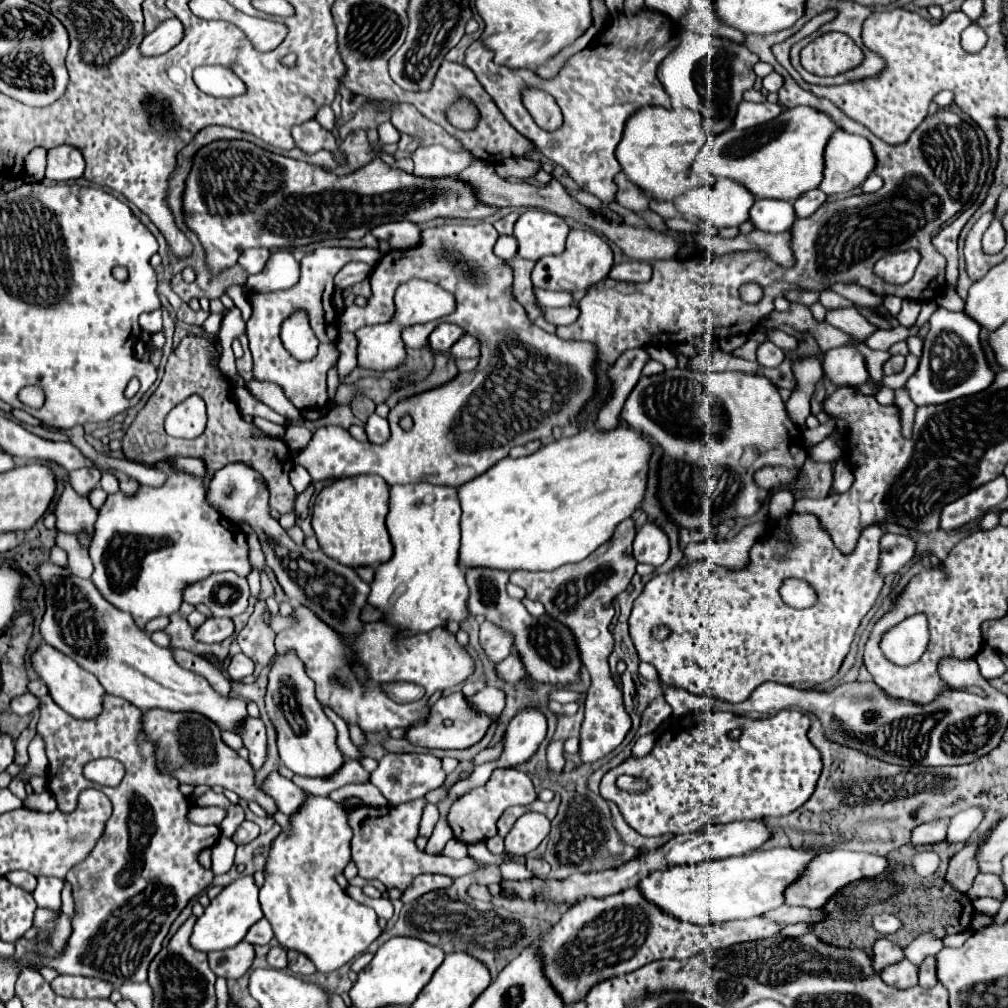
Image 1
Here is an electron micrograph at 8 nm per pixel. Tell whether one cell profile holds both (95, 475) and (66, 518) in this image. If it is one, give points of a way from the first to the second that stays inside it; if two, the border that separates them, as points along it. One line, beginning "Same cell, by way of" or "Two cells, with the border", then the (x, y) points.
Two cells, with the border (68, 482), (73, 487), (73, 490), (77, 492), (78, 495), (88, 497)

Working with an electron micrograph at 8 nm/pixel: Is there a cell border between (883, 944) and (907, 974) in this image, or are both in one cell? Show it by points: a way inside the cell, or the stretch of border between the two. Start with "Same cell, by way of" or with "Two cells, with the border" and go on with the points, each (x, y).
Two cells, with the border (879, 973), (883, 968), (885, 968), (885, 966), (888, 966), (890, 963), (897, 963), (898, 961), (901, 961), (904, 958)

